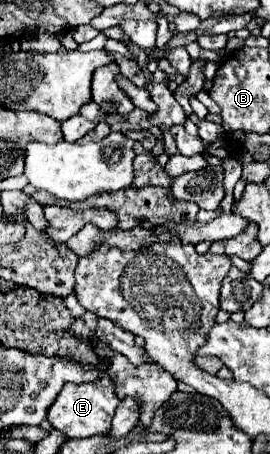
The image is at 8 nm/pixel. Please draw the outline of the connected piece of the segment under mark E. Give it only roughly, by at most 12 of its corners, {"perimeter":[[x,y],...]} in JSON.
{"perimeter":[[111,377],[65,383],[49,423],[67,437],[105,435],[119,405]]}

